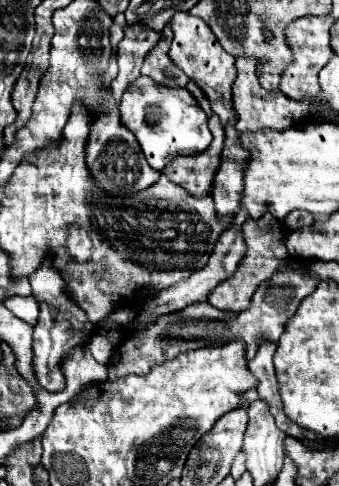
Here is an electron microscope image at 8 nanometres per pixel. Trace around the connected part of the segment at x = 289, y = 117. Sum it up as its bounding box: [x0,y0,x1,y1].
[233,57,307,131]

